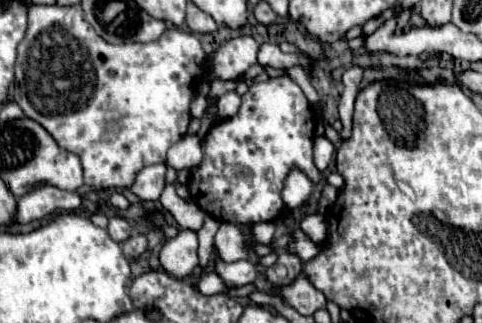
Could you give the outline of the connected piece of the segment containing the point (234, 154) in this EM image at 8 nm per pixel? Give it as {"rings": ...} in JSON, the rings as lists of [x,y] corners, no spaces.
{"rings":[[[289,77],[253,83],[241,97],[241,107],[231,119],[215,121],[205,135],[205,159],[189,177],[189,197],[217,221],[261,223],[273,221],[283,209],[281,187],[289,167],[301,167],[317,185],[321,179],[313,163],[317,115],[301,87]]]}

